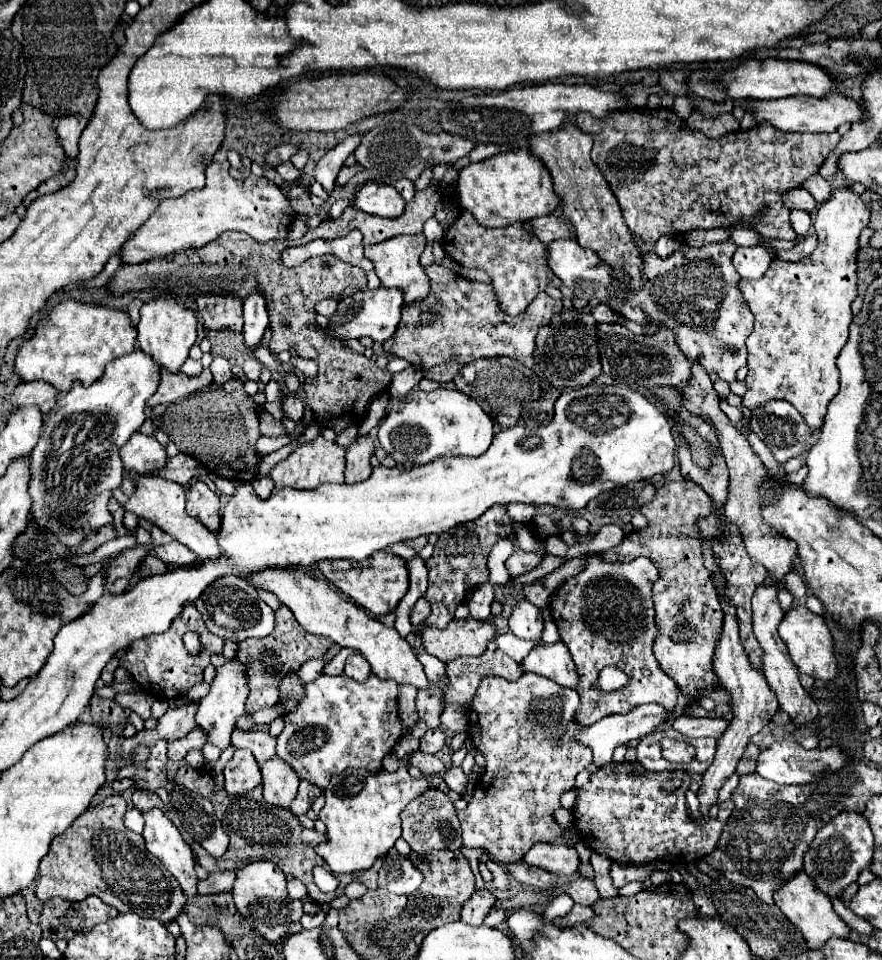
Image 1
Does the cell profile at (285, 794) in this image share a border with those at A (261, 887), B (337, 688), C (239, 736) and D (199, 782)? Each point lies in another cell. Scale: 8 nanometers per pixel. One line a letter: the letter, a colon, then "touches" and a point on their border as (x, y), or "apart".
A: apart
B: touches (289, 765)
C: touches (267, 760)
D: touches (274, 805)

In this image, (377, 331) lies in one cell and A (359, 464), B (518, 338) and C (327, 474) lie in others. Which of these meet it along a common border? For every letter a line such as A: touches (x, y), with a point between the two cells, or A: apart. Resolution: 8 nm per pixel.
A: apart
B: touches (397, 326)
C: apart

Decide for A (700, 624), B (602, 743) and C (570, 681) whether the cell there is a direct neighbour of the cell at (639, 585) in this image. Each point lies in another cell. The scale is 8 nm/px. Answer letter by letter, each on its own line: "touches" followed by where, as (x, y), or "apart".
A: touches (655, 622)
B: touches (630, 710)
C: touches (573, 661)

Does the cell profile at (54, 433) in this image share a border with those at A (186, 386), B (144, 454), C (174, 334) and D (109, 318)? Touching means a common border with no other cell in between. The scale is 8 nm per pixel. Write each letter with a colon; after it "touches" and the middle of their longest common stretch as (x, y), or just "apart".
A: touches (154, 391)
B: touches (119, 452)
C: touches (150, 358)
D: touches (97, 378)

